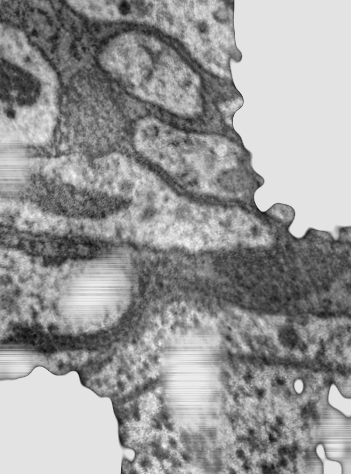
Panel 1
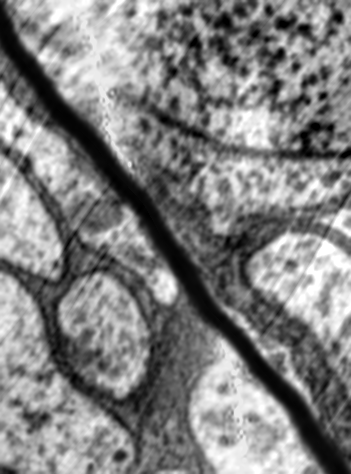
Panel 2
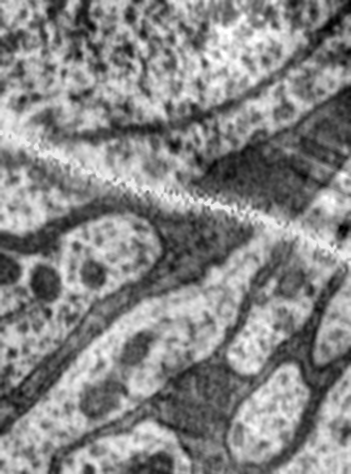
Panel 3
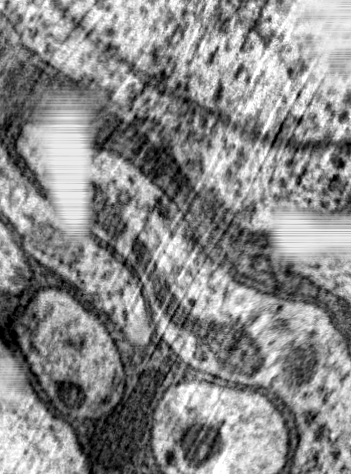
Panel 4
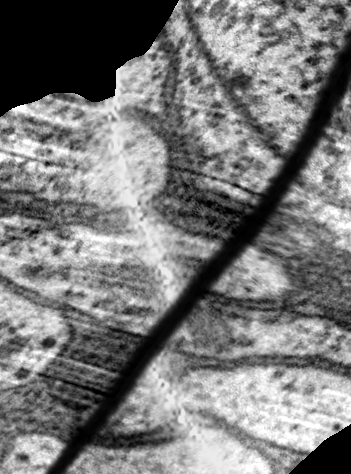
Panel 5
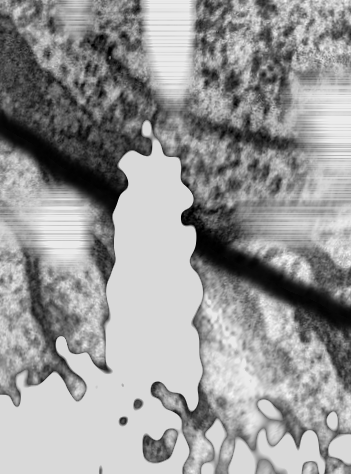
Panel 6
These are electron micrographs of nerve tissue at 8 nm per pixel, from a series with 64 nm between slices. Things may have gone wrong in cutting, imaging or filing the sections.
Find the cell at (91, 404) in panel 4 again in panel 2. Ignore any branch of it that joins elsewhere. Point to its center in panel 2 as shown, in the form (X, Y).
(101, 329)

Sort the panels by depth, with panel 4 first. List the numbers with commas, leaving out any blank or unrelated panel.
4, 2, 5, 6, 1, 3

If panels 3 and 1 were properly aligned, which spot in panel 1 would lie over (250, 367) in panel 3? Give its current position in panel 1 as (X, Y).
(148, 123)

